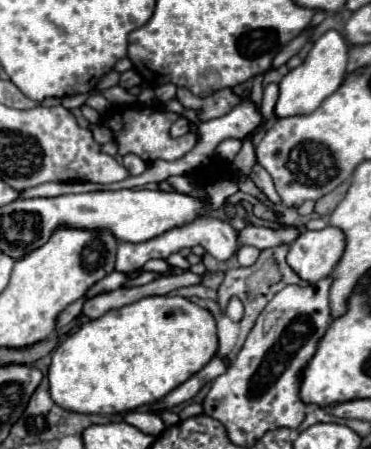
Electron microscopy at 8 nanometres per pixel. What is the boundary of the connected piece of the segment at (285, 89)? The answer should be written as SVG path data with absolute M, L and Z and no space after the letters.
M327 31L321 35L315 43L313 49L307 53L305 63L299 65L297 69L289 71L281 83L279 83L279 101L275 105L275 115L277 117L293 117L293 115L303 115L303 113L313 113L317 105L325 97L329 97L343 81L345 69L347 69L347 51L349 45L337 31Z

